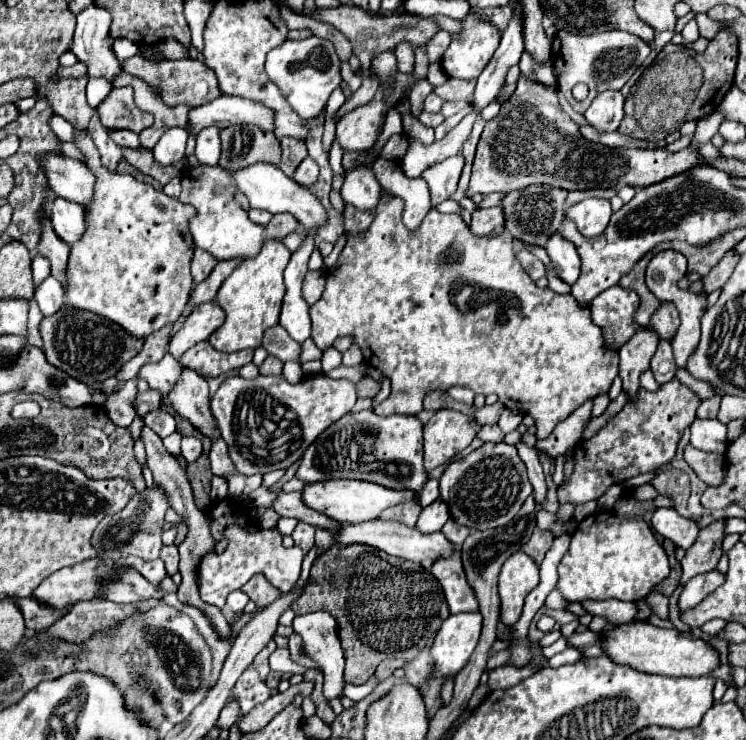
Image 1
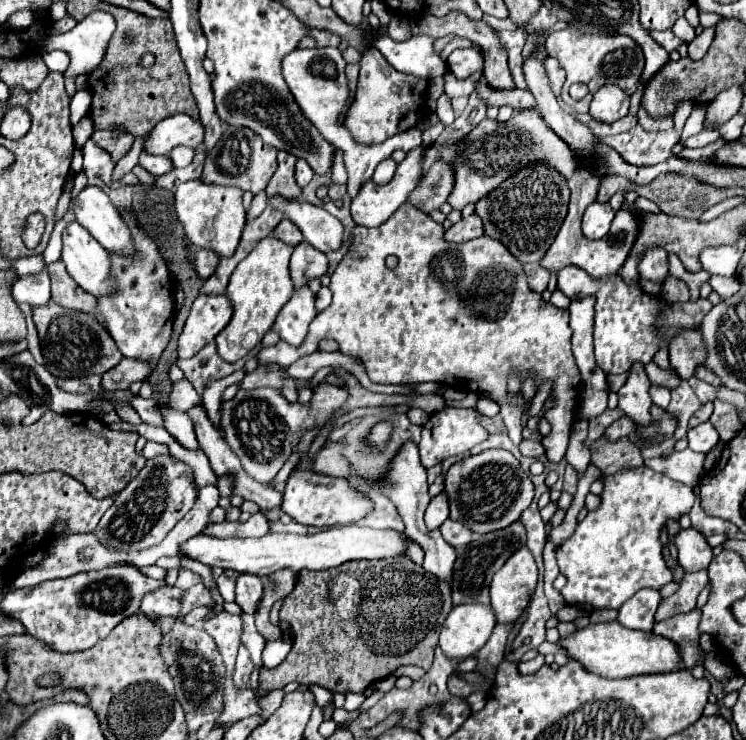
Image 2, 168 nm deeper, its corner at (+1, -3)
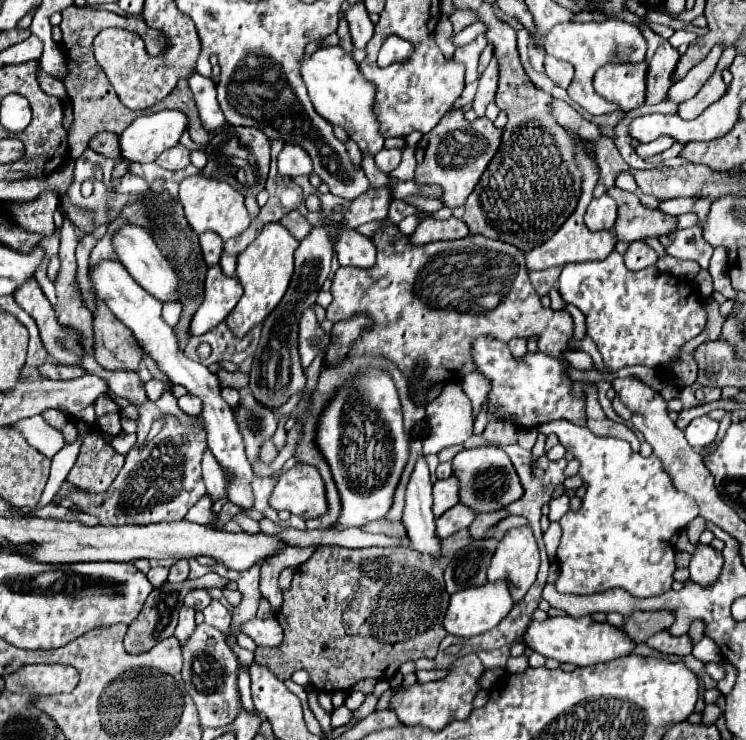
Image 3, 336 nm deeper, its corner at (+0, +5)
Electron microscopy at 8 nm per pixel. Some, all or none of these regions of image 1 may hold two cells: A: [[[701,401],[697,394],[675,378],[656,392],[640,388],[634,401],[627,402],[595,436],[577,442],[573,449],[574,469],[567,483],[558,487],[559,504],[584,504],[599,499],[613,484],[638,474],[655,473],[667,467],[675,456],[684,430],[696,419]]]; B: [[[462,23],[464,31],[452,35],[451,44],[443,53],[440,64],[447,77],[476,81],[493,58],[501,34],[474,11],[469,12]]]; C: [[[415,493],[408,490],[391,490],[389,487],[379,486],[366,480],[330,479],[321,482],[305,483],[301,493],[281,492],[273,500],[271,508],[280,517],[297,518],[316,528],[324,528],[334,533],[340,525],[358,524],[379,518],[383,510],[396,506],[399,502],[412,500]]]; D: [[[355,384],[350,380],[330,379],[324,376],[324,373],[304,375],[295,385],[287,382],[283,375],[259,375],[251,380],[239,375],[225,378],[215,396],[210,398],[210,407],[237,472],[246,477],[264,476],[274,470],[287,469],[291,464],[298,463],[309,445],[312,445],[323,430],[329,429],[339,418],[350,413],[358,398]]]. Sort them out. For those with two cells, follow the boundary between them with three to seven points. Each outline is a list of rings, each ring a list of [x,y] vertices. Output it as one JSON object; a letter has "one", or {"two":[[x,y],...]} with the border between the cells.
{"A":"one","B":"one","C":{"two":[[300,493],[299,497],[306,505],[330,517],[339,525]]},"D":"one"}

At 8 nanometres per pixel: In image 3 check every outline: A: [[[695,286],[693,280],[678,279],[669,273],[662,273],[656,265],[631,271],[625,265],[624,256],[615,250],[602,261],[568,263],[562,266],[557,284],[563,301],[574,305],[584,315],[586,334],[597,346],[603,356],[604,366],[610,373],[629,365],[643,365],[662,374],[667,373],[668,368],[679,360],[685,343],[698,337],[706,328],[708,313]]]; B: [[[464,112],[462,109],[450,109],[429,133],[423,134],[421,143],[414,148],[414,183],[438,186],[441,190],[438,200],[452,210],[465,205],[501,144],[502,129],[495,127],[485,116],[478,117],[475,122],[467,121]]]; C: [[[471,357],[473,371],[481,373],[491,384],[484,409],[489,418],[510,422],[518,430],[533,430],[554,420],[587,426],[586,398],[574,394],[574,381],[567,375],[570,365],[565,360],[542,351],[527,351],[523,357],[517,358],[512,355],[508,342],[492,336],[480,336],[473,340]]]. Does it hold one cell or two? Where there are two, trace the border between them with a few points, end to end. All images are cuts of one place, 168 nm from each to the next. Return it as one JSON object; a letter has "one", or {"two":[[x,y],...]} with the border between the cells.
{"A":"one","B":"one","C":"one"}

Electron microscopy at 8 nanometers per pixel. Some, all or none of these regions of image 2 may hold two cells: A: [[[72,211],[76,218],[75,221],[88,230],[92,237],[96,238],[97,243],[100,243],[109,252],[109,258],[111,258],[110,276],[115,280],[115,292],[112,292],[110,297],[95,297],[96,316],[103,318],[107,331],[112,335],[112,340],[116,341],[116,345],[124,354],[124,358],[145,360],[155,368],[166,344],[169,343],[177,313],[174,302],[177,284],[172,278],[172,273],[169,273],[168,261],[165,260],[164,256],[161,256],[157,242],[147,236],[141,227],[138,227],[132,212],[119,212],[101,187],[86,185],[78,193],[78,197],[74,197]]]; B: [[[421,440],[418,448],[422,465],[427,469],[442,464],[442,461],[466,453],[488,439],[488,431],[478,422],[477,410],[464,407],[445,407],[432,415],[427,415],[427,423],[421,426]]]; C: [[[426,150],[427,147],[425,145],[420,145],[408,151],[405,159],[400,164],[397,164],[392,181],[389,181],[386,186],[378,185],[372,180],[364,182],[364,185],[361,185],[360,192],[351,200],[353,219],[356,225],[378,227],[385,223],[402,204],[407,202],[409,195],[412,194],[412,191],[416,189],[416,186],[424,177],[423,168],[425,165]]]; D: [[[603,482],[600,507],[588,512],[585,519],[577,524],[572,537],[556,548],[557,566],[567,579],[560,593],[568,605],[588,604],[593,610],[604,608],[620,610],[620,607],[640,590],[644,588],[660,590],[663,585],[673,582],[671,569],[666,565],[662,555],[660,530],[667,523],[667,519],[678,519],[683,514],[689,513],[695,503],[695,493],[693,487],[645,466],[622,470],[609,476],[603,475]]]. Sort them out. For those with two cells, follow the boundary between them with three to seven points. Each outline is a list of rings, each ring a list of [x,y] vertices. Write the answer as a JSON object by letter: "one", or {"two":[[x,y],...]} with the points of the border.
{"A":{"two":[[119,212],[130,231],[134,253],[132,255],[119,255],[112,251],[109,252]]},"B":"one","C":"one","D":"one"}

